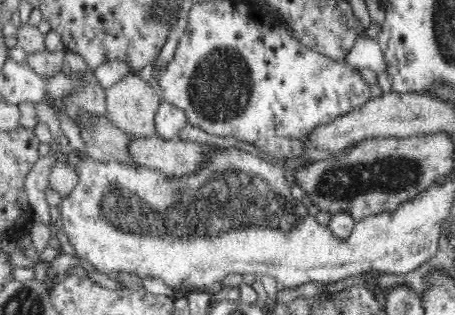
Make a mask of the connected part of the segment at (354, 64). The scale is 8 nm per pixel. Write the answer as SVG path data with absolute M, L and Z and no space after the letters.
M359 35L349 52L344 56L345 62L355 70L369 69L373 72L387 73L385 57L379 43L365 35Z

